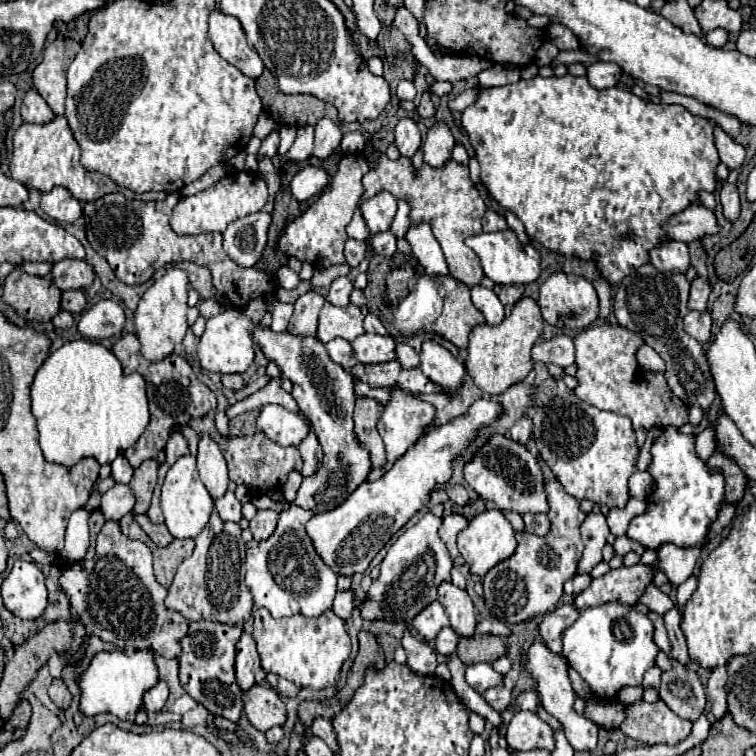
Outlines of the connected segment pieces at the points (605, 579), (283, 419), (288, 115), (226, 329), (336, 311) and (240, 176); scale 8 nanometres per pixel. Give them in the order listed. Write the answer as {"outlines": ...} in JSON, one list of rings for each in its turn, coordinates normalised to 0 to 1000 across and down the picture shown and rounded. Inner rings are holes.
{"outlines":[[[[848,745],[837,750],[808,753],[803,761],[784,766],[782,774],[761,790],[758,800],[769,808],[803,795],[843,798],[845,782],[851,782],[851,776],[861,771],[861,761],[864,753]]],[[[351,536],[340,565],[369,589],[396,589],[411,570],[401,546],[388,546],[372,536]]],[[[353,91],[348,94],[345,102],[337,104],[337,112],[351,147],[369,165],[398,168],[401,163],[419,163],[427,155],[435,155],[438,160],[448,163],[446,144],[438,136],[425,134],[414,126],[377,126],[369,118],[361,97]]],[[[300,409],[279,422],[274,422],[271,440],[263,451],[263,478],[266,485],[282,493],[324,493],[335,483],[337,459],[329,446],[329,422],[316,409]]],[[[438,401],[427,403],[422,414],[422,435],[419,435],[419,446],[427,454],[435,454],[443,446],[467,451],[480,440],[483,440],[480,414],[475,406],[464,401],[459,406],[440,406]]],[[[313,226],[303,234],[295,234],[290,242],[284,242],[282,247],[276,247],[266,255],[239,261],[229,276],[226,303],[234,311],[261,311],[261,308],[279,308],[279,306],[295,308],[306,292],[313,292],[329,282],[345,279],[345,274],[353,269],[353,263],[356,263],[353,245],[343,231],[337,231],[332,226],[329,229]]]]}

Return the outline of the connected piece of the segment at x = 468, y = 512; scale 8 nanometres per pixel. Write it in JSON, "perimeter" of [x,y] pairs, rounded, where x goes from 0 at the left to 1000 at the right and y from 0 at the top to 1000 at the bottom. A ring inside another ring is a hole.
{"perimeter":[[[631,660],[631,663],[623,663],[623,665],[618,665],[615,671],[612,671],[612,681],[623,689],[628,681],[634,681],[634,679],[639,679],[642,676],[642,663],[639,660]]]}

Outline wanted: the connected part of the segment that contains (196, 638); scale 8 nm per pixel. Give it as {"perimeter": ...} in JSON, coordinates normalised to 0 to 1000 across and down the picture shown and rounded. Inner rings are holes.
{"perimeter":[[[258,821],[250,824],[250,837],[239,848],[237,872],[237,898],[242,911],[266,930],[279,946],[298,948],[308,956],[316,954],[321,943],[321,914],[311,898],[311,851],[321,837],[319,829],[284,824],[284,821]]]}

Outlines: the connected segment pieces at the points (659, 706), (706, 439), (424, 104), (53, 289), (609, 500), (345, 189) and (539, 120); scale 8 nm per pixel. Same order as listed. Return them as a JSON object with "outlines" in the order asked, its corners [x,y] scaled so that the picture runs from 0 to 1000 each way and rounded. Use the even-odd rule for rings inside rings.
{"outlines":[[[[874,925],[866,930],[837,930],[827,935],[827,954],[819,964],[848,983],[896,985],[914,970],[914,954],[893,946]]],[[[938,560],[925,575],[922,575],[922,602],[935,610],[946,594],[946,581],[948,581],[948,570],[946,562]]],[[[567,120],[560,123],[557,136],[554,136],[554,142],[552,142],[552,149],[554,149],[560,157],[573,157],[573,155],[575,155],[575,142],[573,142],[573,136],[570,136]]],[[[20,353],[4,377],[4,398],[38,425],[67,425],[81,411],[81,382],[62,366],[49,366]]],[[[753,522],[750,528],[745,525],[731,525],[726,533],[721,533],[718,538],[713,538],[705,549],[705,578],[708,578],[708,586],[710,586],[710,594],[716,599],[716,604],[721,607],[721,612],[729,618],[729,623],[734,626],[734,631],[742,636],[742,642],[747,644],[747,649],[763,660],[782,660],[784,665],[800,665],[806,671],[827,671],[829,660],[832,660],[832,652],[829,652],[829,634],[843,623],[843,604],[845,604],[845,594],[843,594],[843,586],[840,586],[840,570],[835,567],[835,557],[824,549],[816,549],[816,546],[808,546],[808,544],[795,544],[774,530],[769,530],[766,525],[761,522]]],[[[454,205],[446,229],[438,234],[438,242],[430,247],[422,263],[374,306],[374,311],[369,313],[369,332],[382,340],[393,340],[396,345],[409,345],[411,351],[425,356],[438,353],[443,348],[456,348],[454,340],[454,324],[459,319],[456,300],[464,292],[467,279],[475,271],[475,263],[483,253],[478,237],[485,226],[488,218],[480,205]]],[[[705,102],[700,107],[689,104],[679,112],[665,112],[665,115],[636,115],[631,120],[631,131],[626,139],[620,139],[610,149],[610,168],[612,176],[618,179],[628,208],[636,218],[636,239],[647,250],[647,255],[657,263],[657,269],[668,276],[676,276],[689,295],[694,298],[697,311],[710,316],[716,324],[721,324],[729,332],[739,332],[745,337],[763,337],[769,343],[782,343],[784,335],[792,337],[792,356],[795,364],[808,374],[816,377],[821,374],[824,366],[835,364],[840,356],[845,356],[851,348],[858,345],[858,329],[866,327],[866,321],[874,321],[880,316],[880,308],[874,306],[874,298],[893,282],[903,279],[911,274],[927,250],[933,253],[946,253],[948,237],[946,237],[946,221],[951,216],[951,205],[943,189],[943,165],[938,157],[919,155],[914,152],[906,142],[898,139],[877,139],[877,136],[861,136],[851,134],[843,126],[824,120],[824,118],[803,118],[792,120],[779,112],[776,102]],[[837,306],[837,316],[827,316],[827,308]]]]}

